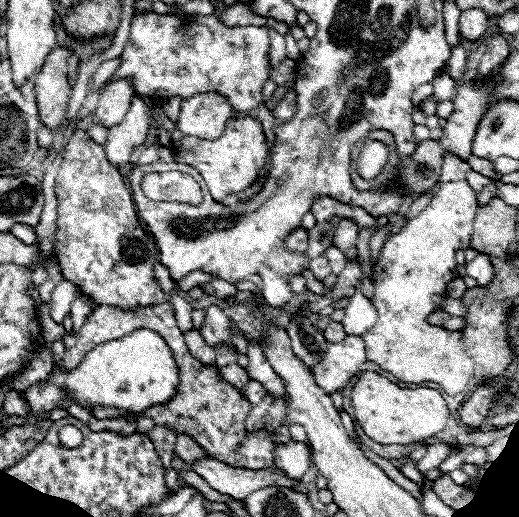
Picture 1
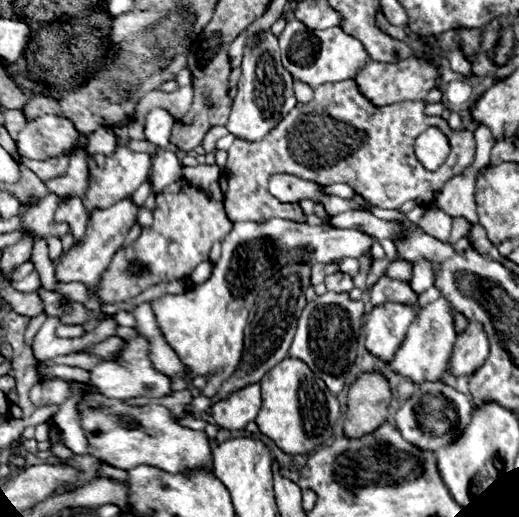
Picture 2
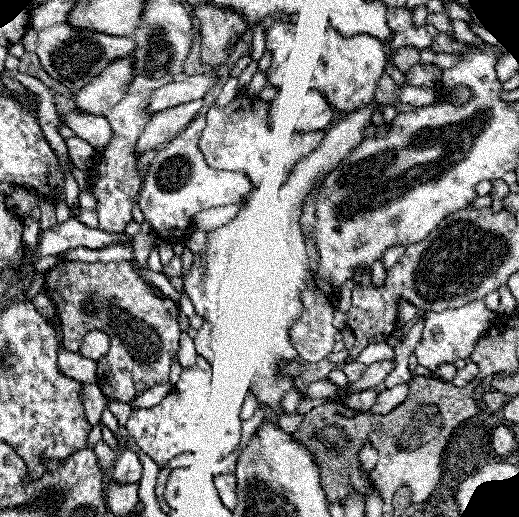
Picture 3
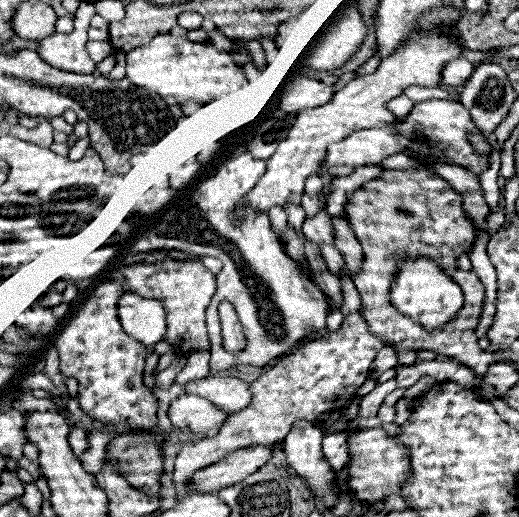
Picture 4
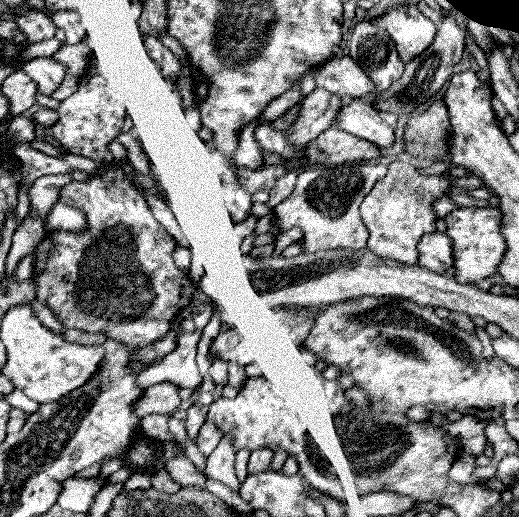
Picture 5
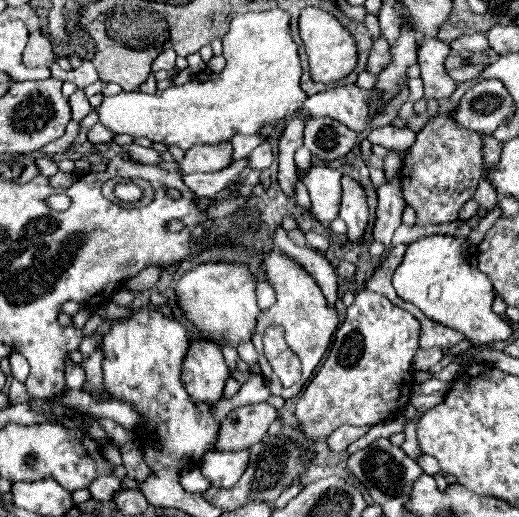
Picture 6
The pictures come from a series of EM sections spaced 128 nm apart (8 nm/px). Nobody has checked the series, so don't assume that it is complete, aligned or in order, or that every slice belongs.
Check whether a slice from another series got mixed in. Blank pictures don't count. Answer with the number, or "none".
none

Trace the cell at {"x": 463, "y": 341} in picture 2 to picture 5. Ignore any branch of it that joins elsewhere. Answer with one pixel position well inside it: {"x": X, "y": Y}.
{"x": 346, "y": 77}

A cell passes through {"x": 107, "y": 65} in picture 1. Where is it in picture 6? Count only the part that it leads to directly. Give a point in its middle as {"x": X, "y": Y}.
{"x": 192, "y": 481}

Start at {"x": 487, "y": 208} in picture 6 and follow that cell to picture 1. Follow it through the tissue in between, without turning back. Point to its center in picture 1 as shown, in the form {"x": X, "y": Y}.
{"x": 238, "y": 484}

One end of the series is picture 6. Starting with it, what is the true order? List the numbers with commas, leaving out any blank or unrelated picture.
6, 1, 4, 3, 5, 2

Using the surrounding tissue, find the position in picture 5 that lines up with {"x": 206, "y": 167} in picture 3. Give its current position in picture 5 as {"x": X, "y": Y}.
{"x": 345, "y": 215}

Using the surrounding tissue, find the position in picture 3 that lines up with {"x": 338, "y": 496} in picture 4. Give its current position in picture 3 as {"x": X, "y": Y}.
{"x": 6, "y": 100}

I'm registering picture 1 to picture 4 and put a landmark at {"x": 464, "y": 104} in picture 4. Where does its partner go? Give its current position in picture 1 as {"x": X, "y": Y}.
{"x": 290, "y": 484}

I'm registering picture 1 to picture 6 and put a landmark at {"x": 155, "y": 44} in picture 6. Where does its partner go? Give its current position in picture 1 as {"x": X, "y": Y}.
{"x": 504, "y": 269}

